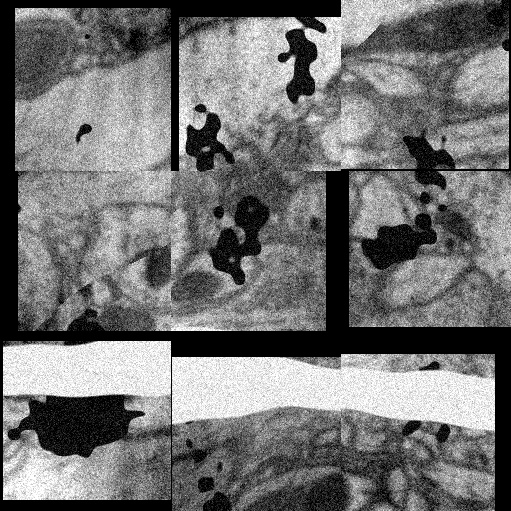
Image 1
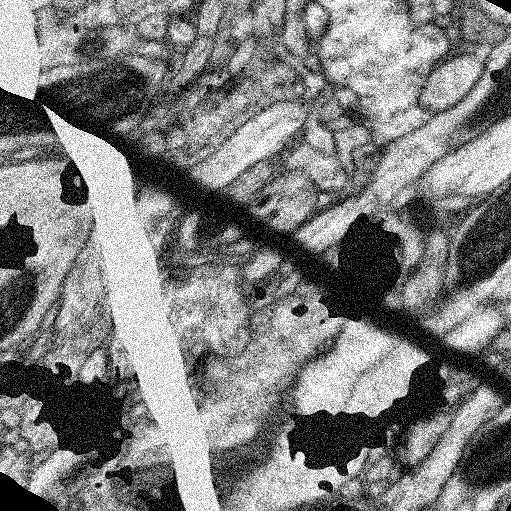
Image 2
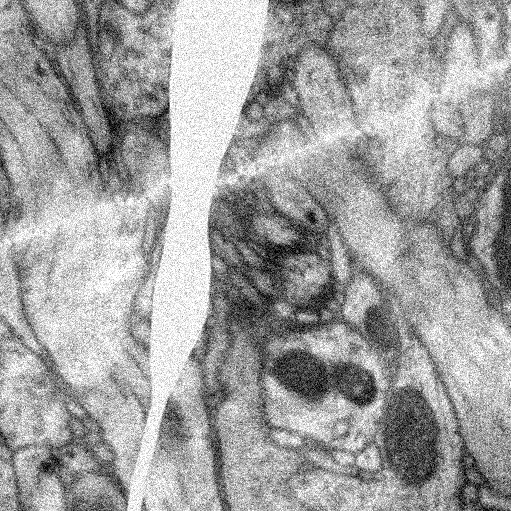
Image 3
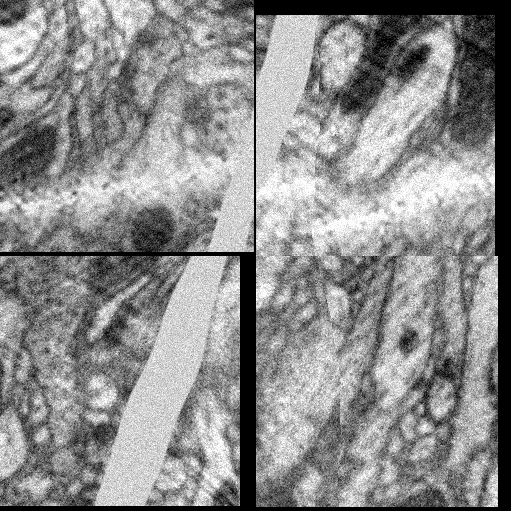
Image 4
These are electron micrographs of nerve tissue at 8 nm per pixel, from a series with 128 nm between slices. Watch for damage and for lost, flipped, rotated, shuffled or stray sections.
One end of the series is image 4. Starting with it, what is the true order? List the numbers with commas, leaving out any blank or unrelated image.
4, 2, 1, 3

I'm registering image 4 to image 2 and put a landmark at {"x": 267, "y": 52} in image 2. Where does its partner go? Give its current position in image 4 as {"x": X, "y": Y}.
{"x": 135, "y": 20}

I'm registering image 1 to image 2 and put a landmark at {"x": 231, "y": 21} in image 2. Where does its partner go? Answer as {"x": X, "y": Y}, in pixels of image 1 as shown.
{"x": 460, "y": 455}

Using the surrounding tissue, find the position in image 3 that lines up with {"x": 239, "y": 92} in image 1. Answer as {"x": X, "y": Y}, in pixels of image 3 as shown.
{"x": 95, "y": 259}

